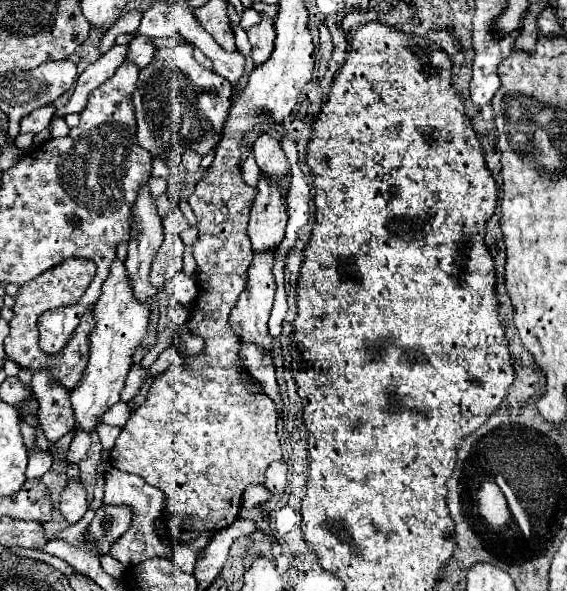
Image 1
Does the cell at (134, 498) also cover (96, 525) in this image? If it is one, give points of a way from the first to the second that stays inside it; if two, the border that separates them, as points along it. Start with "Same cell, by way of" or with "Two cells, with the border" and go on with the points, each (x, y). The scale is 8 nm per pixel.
Two cells, with the border (103, 504), (113, 506), (127, 505), (132, 510), (133, 515), (130, 528), (110, 547), (109, 554)

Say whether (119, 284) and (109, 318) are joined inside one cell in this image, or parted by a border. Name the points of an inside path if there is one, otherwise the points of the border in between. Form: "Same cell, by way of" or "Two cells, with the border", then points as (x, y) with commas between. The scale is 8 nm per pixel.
Same cell, by way of (117, 301)

